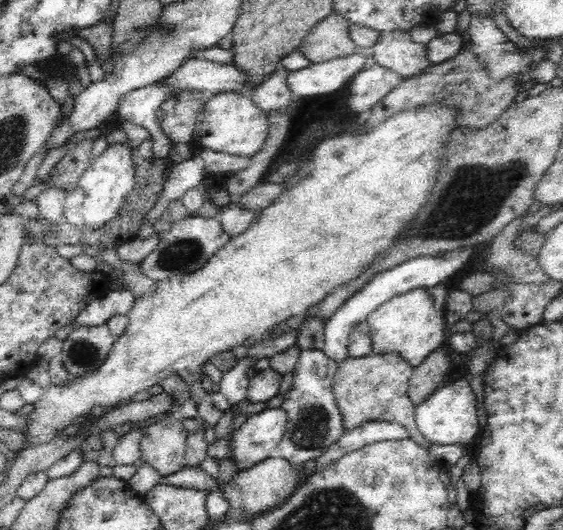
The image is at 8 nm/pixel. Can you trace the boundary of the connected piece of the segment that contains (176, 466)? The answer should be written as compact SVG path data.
M162 416L158 422L143 428L140 440L141 461L144 461L160 476L170 476L187 466L185 442L189 432L180 420Z

